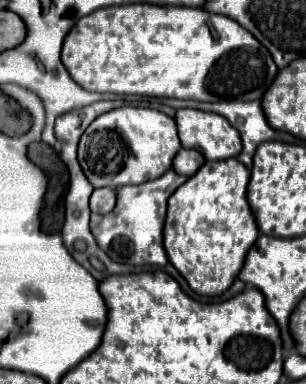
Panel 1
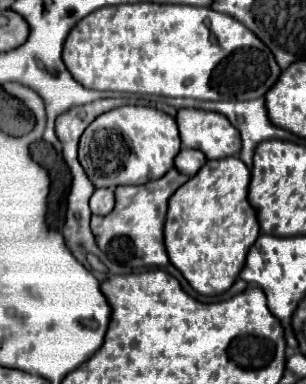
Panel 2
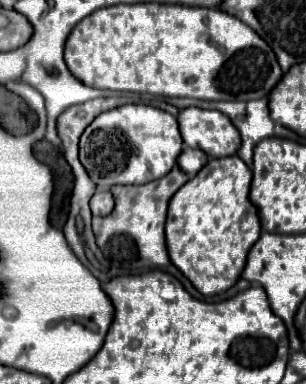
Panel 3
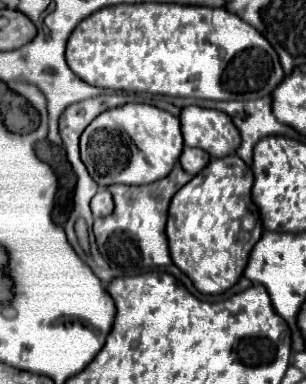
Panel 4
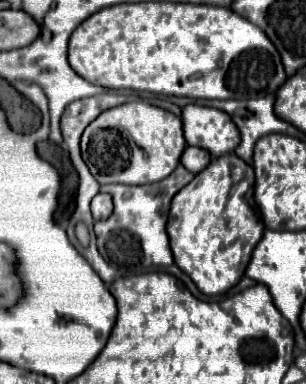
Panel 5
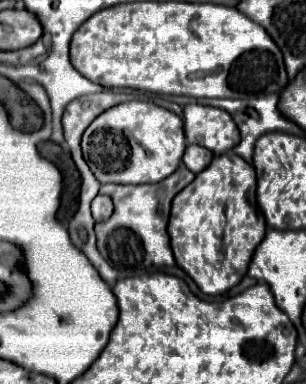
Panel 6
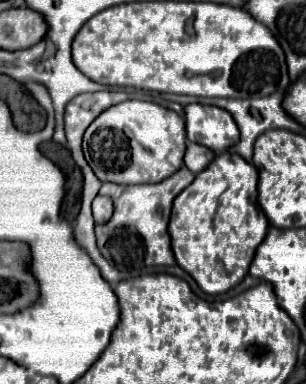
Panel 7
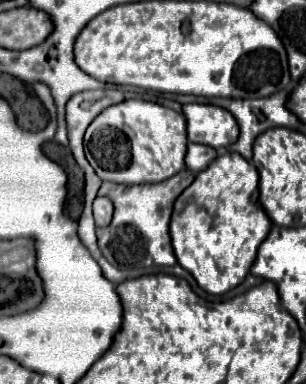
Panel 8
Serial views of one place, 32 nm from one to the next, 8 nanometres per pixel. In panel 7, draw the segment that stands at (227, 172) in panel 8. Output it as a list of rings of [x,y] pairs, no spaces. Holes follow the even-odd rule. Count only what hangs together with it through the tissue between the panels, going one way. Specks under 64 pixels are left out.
[[[224,152],[176,196],[168,232],[176,262],[206,294],[224,294],[248,274],[254,252],[266,238],[268,226],[268,218],[258,204],[256,168],[242,156]]]

